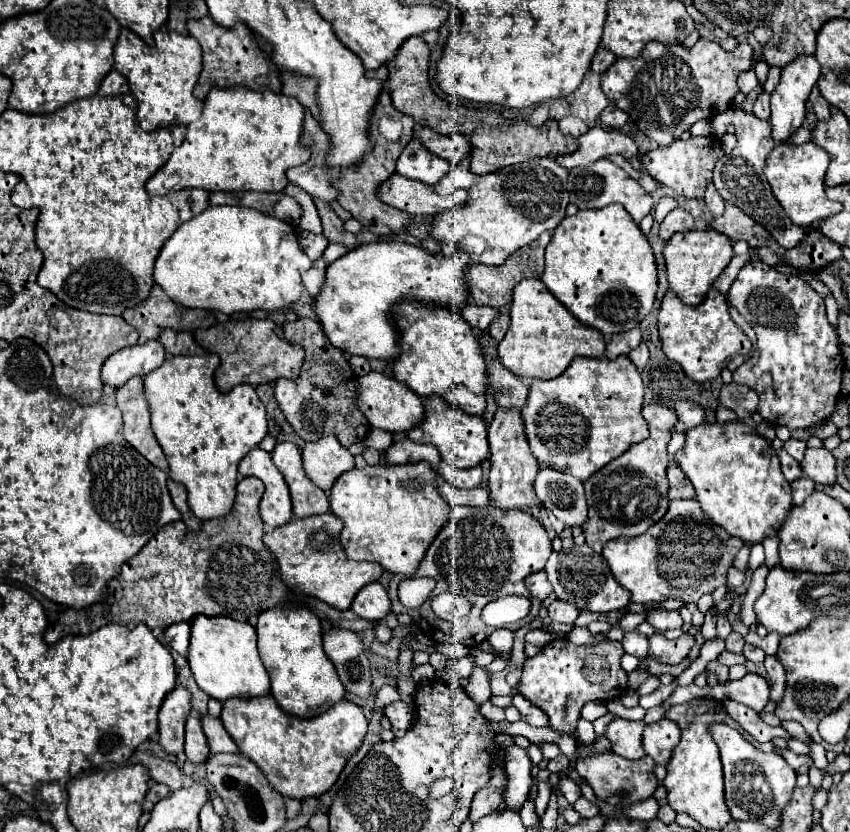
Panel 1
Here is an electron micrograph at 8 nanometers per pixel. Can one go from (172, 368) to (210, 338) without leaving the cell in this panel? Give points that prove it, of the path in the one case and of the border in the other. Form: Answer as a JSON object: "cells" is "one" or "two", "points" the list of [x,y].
{"cells":"two","points":[[207,353],[217,354],[221,358],[221,365],[219,365],[214,374],[214,382],[219,391],[229,392],[237,385],[240,385]]}

